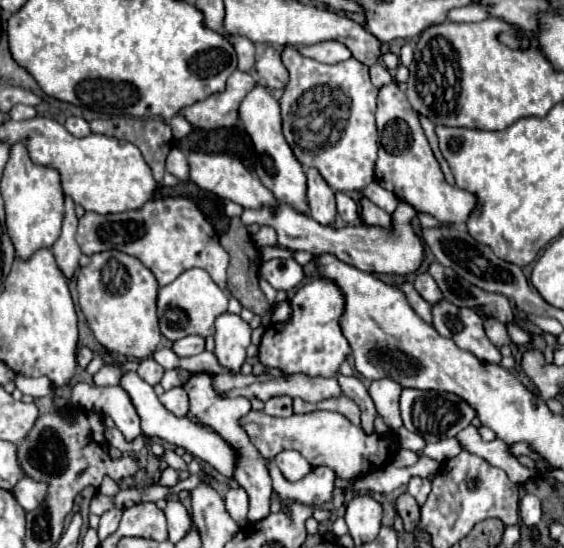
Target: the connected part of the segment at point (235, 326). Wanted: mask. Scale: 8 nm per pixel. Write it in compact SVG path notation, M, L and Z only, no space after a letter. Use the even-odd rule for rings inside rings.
M222 313L216 319L216 357L220 365L232 369L234 373L240 371L242 363L246 361L246 349L250 345L252 327L236 313Z

